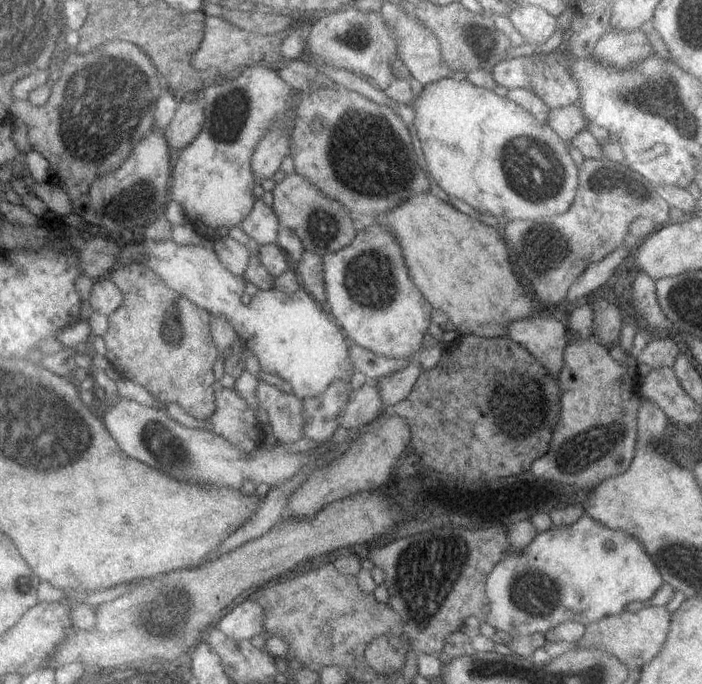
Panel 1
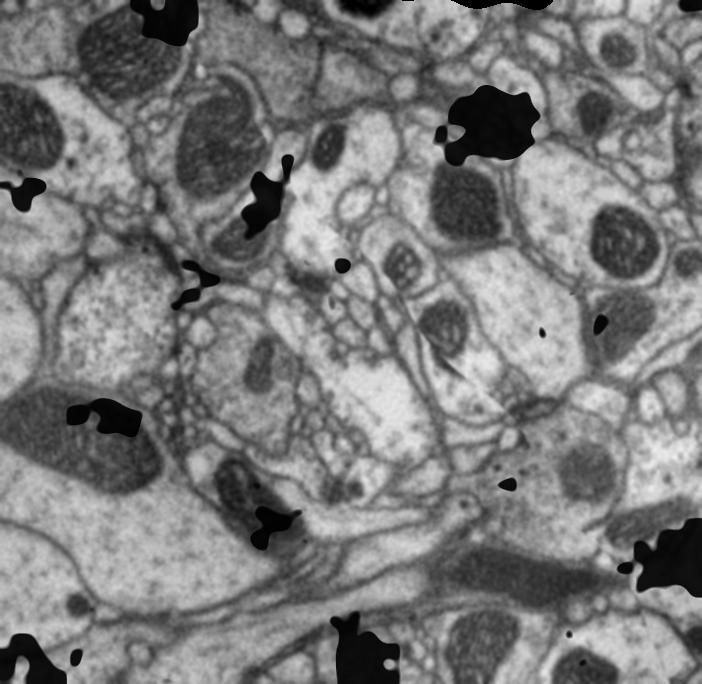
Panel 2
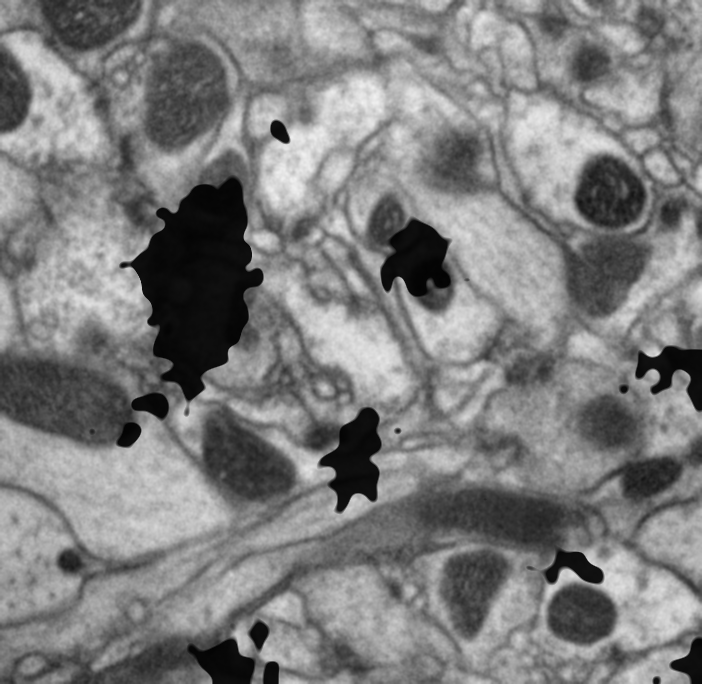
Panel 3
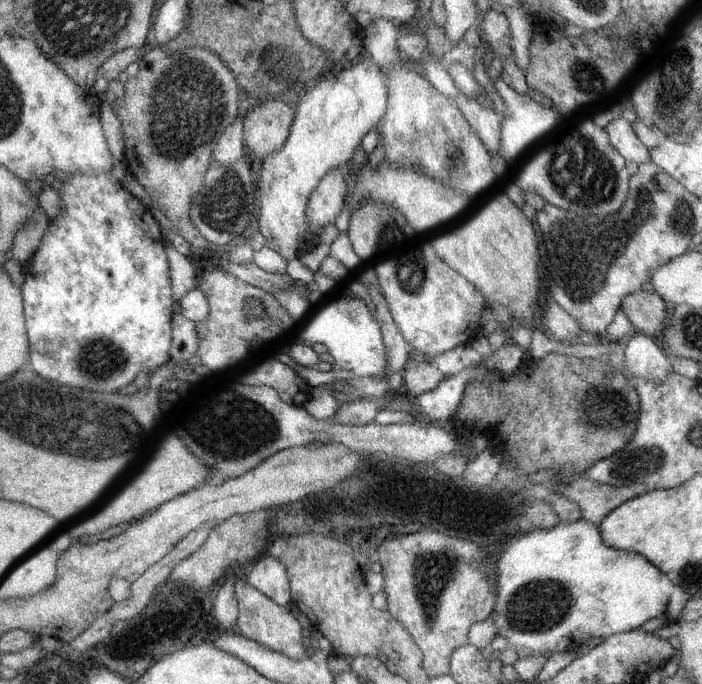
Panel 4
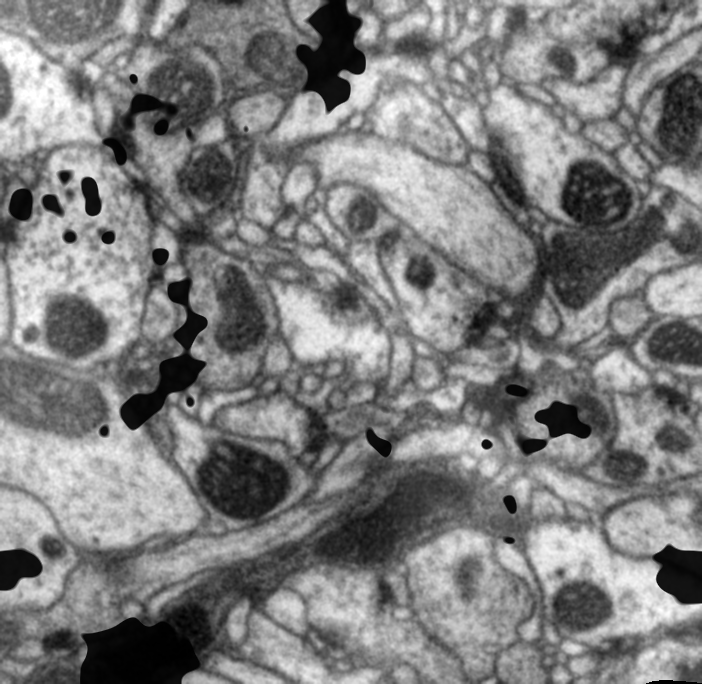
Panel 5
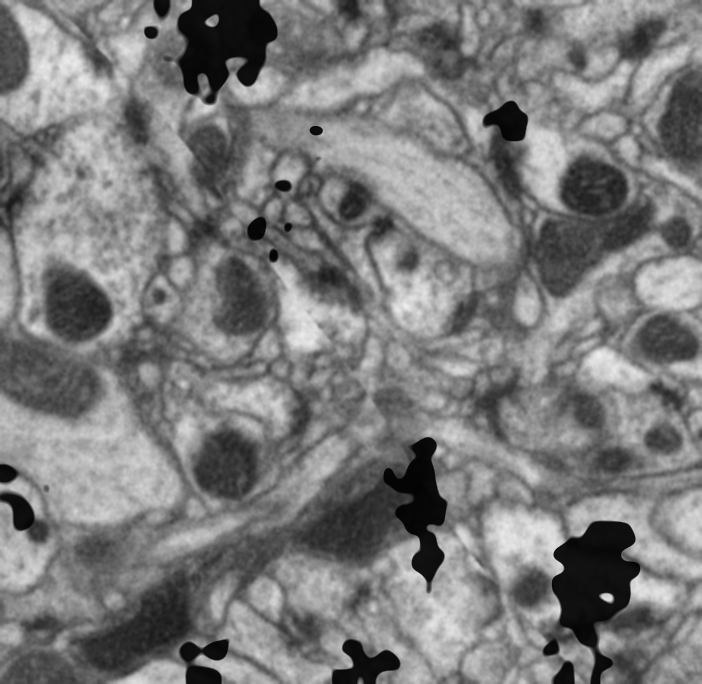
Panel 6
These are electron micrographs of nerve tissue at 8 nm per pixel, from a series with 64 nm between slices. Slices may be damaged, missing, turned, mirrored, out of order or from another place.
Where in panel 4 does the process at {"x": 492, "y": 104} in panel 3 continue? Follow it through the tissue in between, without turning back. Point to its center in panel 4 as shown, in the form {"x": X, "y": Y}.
{"x": 486, "y": 123}

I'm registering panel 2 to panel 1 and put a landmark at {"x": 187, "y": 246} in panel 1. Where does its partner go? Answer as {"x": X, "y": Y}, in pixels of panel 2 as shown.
{"x": 283, "y": 292}

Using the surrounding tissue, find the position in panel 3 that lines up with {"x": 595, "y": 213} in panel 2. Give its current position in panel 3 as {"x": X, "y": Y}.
{"x": 581, "y": 161}

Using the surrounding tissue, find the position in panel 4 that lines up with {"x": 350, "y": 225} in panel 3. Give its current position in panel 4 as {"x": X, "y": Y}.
{"x": 354, "y": 248}

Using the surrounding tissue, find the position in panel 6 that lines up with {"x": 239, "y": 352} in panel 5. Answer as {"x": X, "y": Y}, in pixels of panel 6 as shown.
{"x": 234, "y": 334}

